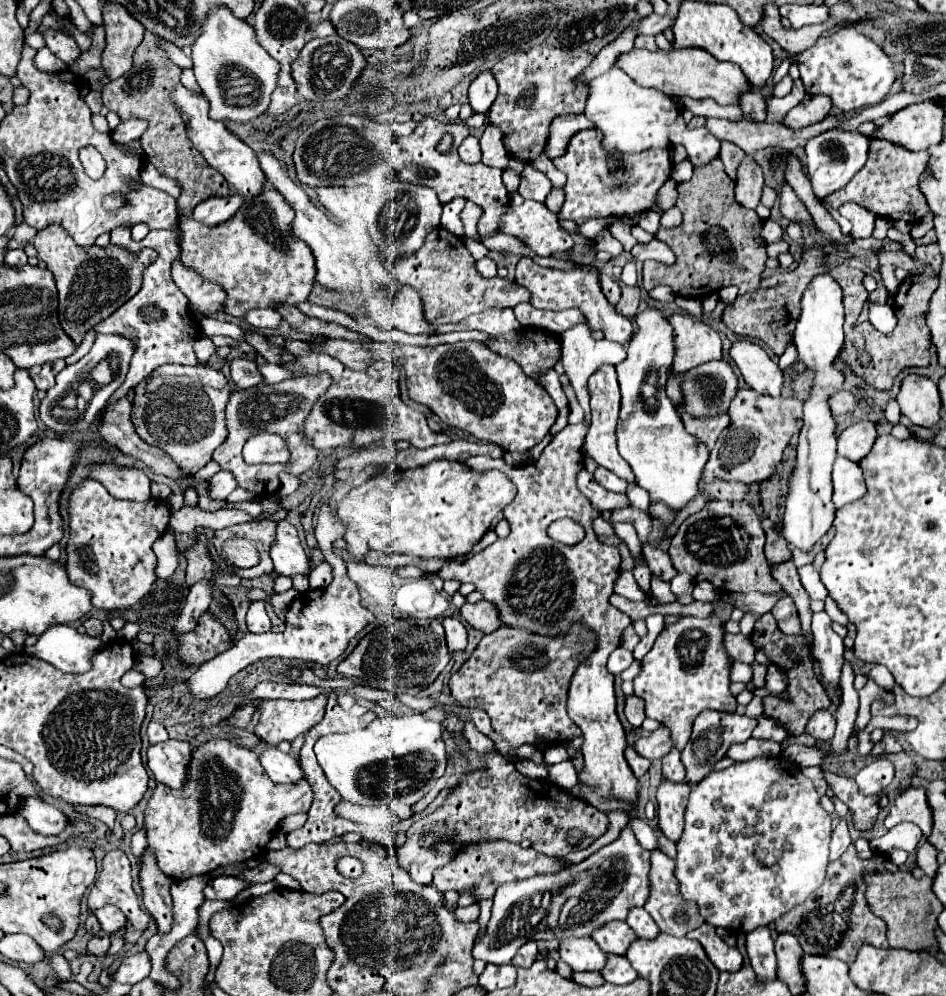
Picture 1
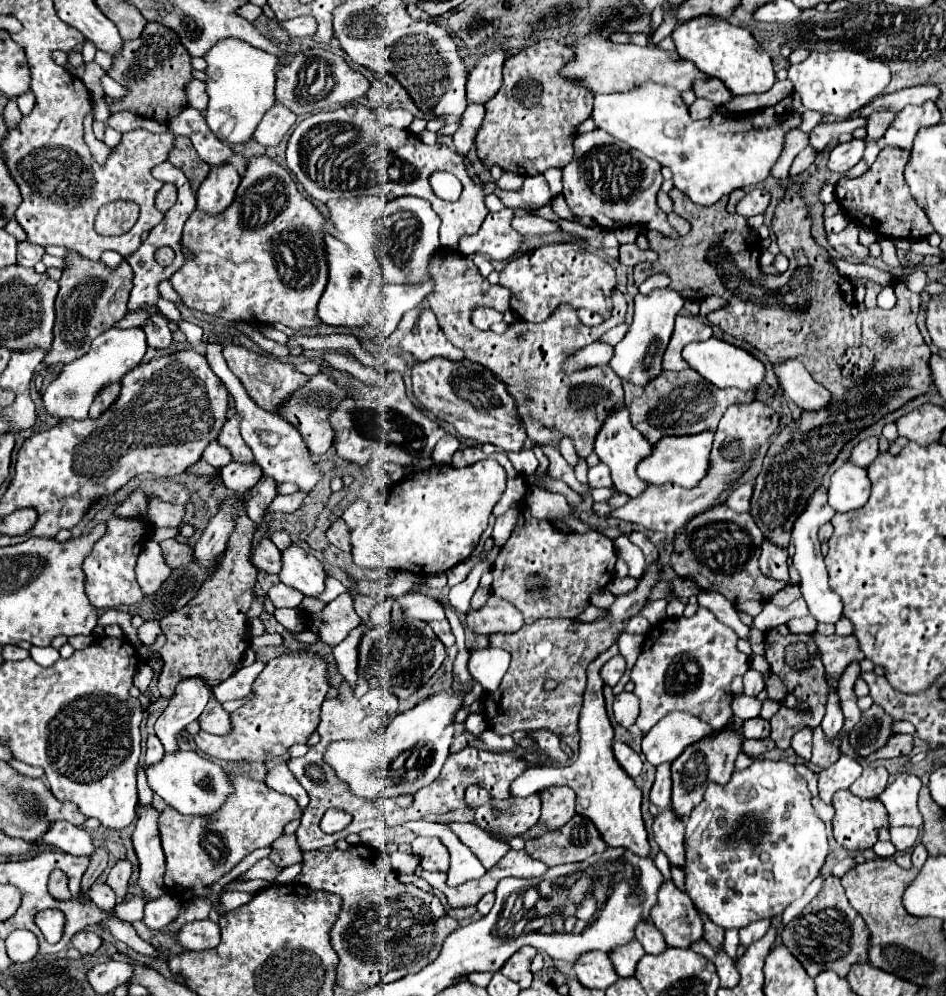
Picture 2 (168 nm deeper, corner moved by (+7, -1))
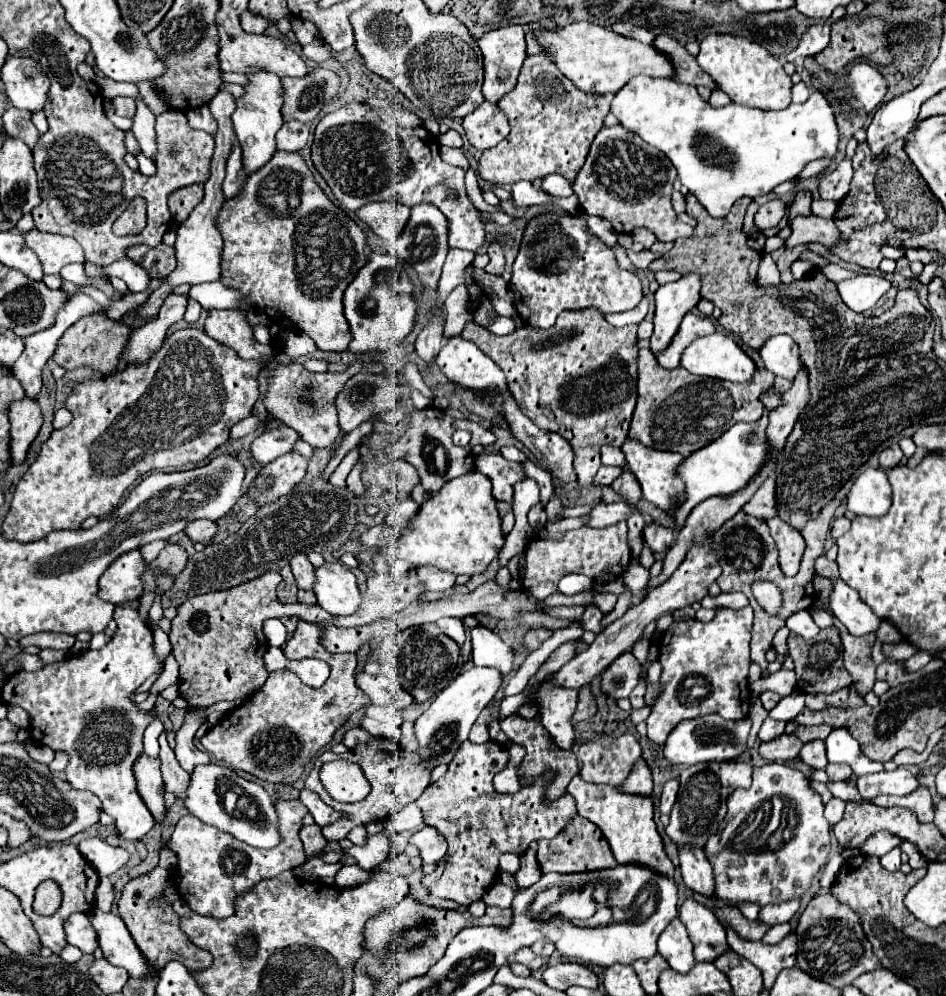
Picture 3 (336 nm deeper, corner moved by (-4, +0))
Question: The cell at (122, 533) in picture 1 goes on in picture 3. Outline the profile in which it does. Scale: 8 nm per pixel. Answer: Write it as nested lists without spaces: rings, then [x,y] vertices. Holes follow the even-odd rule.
[[[138,550],[126,552],[126,556],[120,556],[100,578],[100,592],[98,596],[106,602],[112,602],[114,606],[120,606],[124,602],[132,602],[142,596],[142,572],[146,570],[146,564]]]

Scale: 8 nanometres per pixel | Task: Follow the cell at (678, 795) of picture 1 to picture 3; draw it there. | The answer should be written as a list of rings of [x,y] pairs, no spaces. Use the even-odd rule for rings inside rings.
[[[684,848],[684,850],[678,850],[678,856],[680,856],[680,870],[682,870],[684,884],[692,892],[712,898],[714,896],[714,872],[712,872],[712,866],[706,854],[692,850],[692,848]]]

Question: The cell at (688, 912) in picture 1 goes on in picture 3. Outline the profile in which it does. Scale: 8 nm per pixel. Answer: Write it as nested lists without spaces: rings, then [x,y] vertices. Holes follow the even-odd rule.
[[[686,900],[680,908],[680,920],[686,924],[688,936],[694,944],[694,956],[698,962],[714,962],[730,950],[726,942],[726,930],[718,922],[712,910],[696,900]]]

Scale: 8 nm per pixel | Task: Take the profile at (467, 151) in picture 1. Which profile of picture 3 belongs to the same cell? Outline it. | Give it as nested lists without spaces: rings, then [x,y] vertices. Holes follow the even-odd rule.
[[[488,100],[482,102],[474,112],[470,112],[462,120],[462,126],[468,142],[480,152],[494,148],[510,132],[506,114],[498,108],[498,104],[492,104]]]

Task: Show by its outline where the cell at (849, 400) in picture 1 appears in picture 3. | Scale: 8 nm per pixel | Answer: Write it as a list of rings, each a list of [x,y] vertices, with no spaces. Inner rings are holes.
[[[786,334],[768,338],[758,350],[758,354],[766,370],[774,372],[776,376],[788,378],[788,380],[794,380],[798,374],[798,368],[802,368],[802,362],[798,360],[798,346]]]

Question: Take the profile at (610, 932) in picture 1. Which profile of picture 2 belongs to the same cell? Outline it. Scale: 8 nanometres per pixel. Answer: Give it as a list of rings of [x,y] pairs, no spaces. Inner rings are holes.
[[[637,939],[625,943],[625,945],[619,945],[615,947],[611,953],[609,953],[609,959],[617,971],[619,977],[631,977],[633,971],[635,971],[635,965],[639,961],[639,957],[643,955],[643,947],[639,945]]]

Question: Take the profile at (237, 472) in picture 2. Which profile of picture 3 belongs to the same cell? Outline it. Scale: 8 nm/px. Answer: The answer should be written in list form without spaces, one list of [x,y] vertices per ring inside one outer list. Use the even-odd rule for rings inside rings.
[[[282,424],[280,428],[276,428],[272,432],[264,432],[258,438],[254,438],[252,456],[260,464],[268,464],[268,462],[276,460],[278,456],[294,450],[294,444],[298,442],[298,438],[300,438],[300,434],[294,428]]]

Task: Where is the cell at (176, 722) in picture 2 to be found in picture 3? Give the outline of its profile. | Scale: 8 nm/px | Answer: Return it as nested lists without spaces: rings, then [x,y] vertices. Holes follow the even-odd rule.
[[[190,708],[190,710],[186,712],[186,720],[184,720],[182,728],[180,728],[178,734],[176,734],[176,750],[174,750],[174,752],[176,752],[176,758],[178,758],[180,766],[182,766],[188,774],[192,774],[196,766],[200,766],[200,764],[210,764],[210,762],[212,762],[208,754],[200,752],[200,750],[194,746],[194,734],[196,734],[196,730],[198,730],[200,726],[202,726],[202,716],[196,714],[194,708]]]

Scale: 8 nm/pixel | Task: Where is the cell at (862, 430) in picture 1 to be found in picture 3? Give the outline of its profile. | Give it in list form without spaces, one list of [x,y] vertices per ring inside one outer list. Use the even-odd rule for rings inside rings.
[[[896,444],[896,446],[892,446],[892,448],[888,448],[888,450],[884,450],[884,452],[880,454],[880,466],[882,466],[884,470],[890,470],[890,468],[898,466],[898,464],[902,462],[902,458],[904,458],[904,454],[902,454],[900,446]]]

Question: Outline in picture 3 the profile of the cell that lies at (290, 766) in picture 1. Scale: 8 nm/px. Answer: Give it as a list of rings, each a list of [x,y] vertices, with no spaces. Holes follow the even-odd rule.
[[[306,788],[300,792],[300,802],[310,810],[310,814],[314,816],[318,826],[328,826],[328,824],[332,824],[332,822],[336,822],[340,818],[340,814],[334,808],[326,806],[320,800],[320,796],[314,796],[314,792],[310,792]]]

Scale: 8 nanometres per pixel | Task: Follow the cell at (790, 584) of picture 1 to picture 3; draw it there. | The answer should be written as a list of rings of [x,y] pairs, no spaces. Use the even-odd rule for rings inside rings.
[[[770,518],[770,520],[766,520],[766,524],[768,524],[768,528],[776,540],[776,546],[780,550],[782,572],[786,576],[794,576],[798,572],[800,558],[804,552],[802,534],[794,526],[790,526],[788,522],[784,522],[780,518]]]

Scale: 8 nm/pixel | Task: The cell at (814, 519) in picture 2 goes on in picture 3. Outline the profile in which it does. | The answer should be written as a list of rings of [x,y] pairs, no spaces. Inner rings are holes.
[[[832,580],[834,592],[830,596],[830,608],[834,616],[850,630],[852,636],[876,634],[880,628],[880,618],[872,612],[872,608],[860,600],[856,590],[850,590],[842,580]]]

